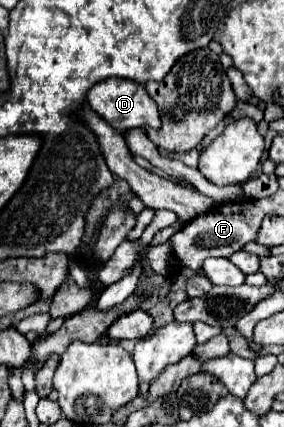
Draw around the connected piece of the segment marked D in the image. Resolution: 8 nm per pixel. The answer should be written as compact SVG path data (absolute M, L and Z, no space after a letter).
M111 77L111 79L105 79L97 85L93 85L91 91L87 93L87 103L101 119L105 119L119 133L127 133L131 129L143 129L143 127L151 127L151 129L161 127L159 109L155 105L155 101L149 97L149 93L145 91L145 87L141 83L135 83L129 79Z

